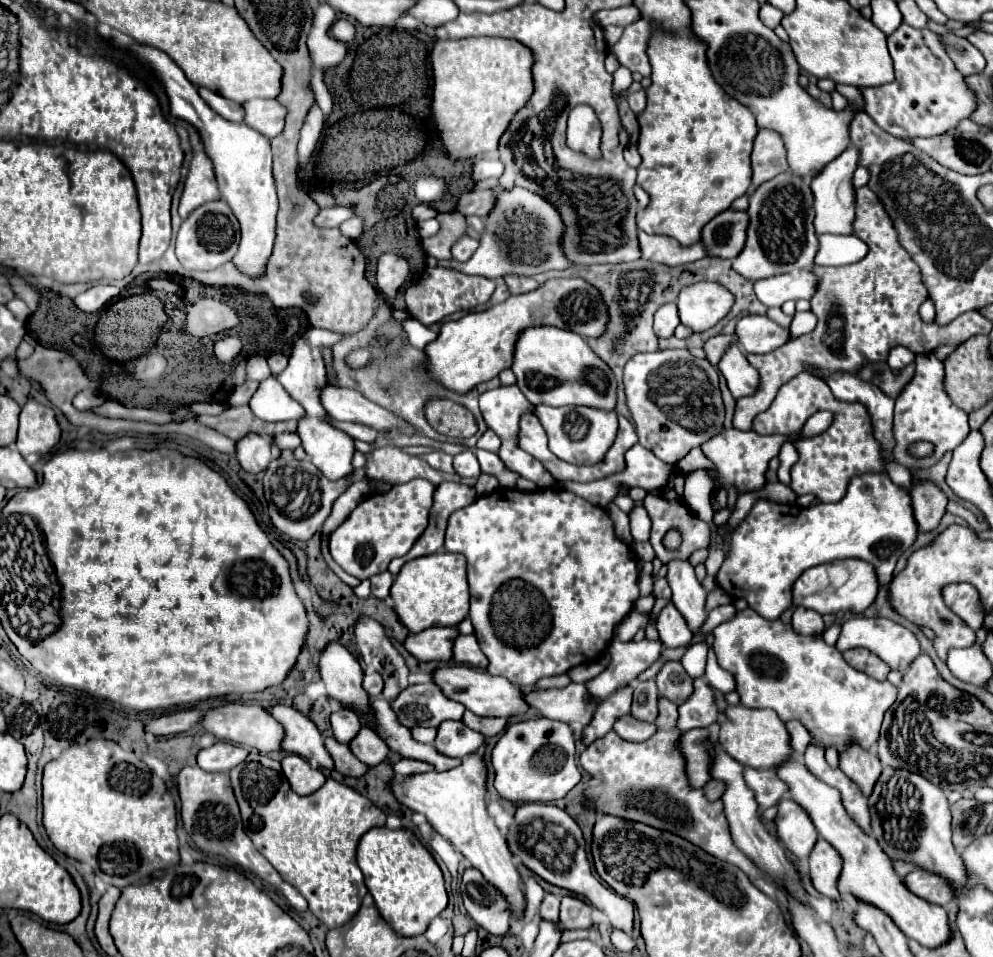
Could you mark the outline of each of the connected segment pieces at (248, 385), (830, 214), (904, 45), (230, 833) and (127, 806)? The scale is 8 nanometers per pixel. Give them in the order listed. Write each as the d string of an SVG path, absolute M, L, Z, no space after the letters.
M246 381L243 385L236 387L229 398L229 405L239 406L248 404L258 386L258 382Z
M848 147L844 153L840 153L832 163L828 163L828 167L824 167L824 171L820 171L814 179L812 179L812 193L814 193L814 209L816 209L816 219L814 219L814 227L816 233L852 233L850 223L854 217L854 185L852 185L852 173L856 169L856 159L858 159L858 151L854 147Z
M902 23L888 35L888 49L894 59L896 81L880 87L860 87L864 111L880 129L900 139L932 137L954 129L958 121L966 119L976 109L974 93L966 87L962 73L946 55L936 33Z
M184 767L178 775L178 791L180 791L180 799L182 799L182 813L180 815L184 821L184 829L190 833L192 841L196 843L196 847L200 851L210 853L210 855L222 855L228 861L234 861L236 865L250 869L262 881L280 889L282 895L290 901L290 905L296 911L308 909L306 899L298 893L298 889L294 889L290 883L286 883L278 875L278 871L268 863L268 859L246 837L244 827L242 827L242 819L240 819L240 811L238 811L238 803L236 803L234 791L230 787L228 773L208 773L208 771L202 771L200 767Z
M90 739L84 745L72 745L44 767L44 829L54 847L68 857L88 863L96 877L114 887L126 887L150 877L158 869L178 865L178 835L176 835L176 805L170 799L166 785L132 753L108 739Z

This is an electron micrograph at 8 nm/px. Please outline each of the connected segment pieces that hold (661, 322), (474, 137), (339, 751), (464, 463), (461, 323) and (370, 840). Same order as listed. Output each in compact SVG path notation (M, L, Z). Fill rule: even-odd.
M664 303L664 307L660 307L654 315L654 333L658 337L672 337L679 324L678 309L674 303Z
M468 37L458 41L436 41L432 53L432 101L430 113L438 131L438 139L444 153L450 159L468 159L478 155L488 155L498 149L498 139L506 131L514 113L526 105L532 95L532 75L530 67L534 63L532 51L514 39L498 37Z
M326 739L326 749L332 755L334 763L336 763L336 771L340 771L346 777L364 777L370 767L366 763L362 763L350 749L348 745L338 743L336 739Z
M466 451L466 453L460 453L454 457L454 471L460 477L478 477L482 473L478 459L472 451Z
M550 279L542 287L524 295L510 295L504 303L498 303L486 311L468 313L458 321L446 321L440 325L436 341L424 349L426 361L418 363L422 375L438 381L444 389L464 395L476 385L494 379L504 367L512 365L514 341L524 327L554 325L578 333L580 337L594 337L604 333L608 321L606 305L598 289L584 279Z
M370 829L358 843L358 867L364 873L364 883L374 897L380 915L402 937L422 935L430 921L448 905L440 867L408 829Z

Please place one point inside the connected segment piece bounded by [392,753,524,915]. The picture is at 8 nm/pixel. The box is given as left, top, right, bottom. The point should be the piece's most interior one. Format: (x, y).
(454, 802)

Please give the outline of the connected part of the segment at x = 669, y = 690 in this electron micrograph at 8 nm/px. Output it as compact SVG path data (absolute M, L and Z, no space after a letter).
M670 661L662 667L662 671L656 675L656 685L662 697L672 699L672 703L680 705L688 695L692 695L692 677L684 671L680 661Z

